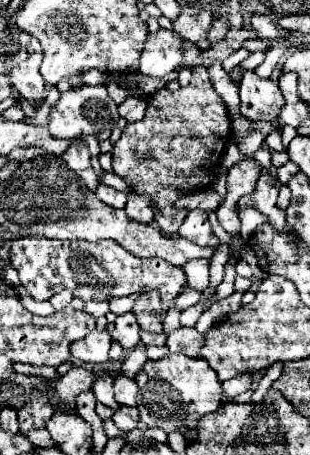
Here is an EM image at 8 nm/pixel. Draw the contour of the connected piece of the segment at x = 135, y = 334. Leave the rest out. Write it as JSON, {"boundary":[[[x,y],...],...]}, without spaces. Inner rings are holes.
{"boundary":[[[125,313],[115,319],[115,331],[111,333],[111,339],[117,341],[123,349],[133,349],[139,345],[139,327],[137,319],[131,313]]]}

